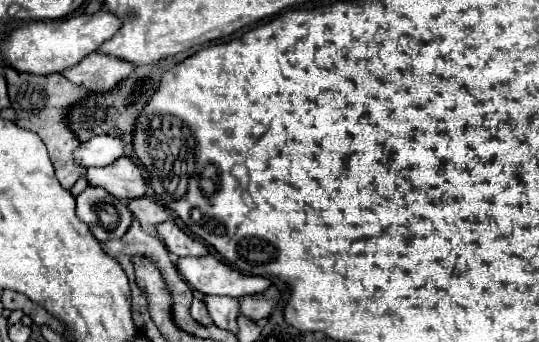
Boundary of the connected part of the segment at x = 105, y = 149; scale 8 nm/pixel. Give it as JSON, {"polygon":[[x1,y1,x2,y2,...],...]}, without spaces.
{"polygon":[[100,135,76,149,76,161,84,167,112,165,120,157,126,157,124,141,118,135]]}

